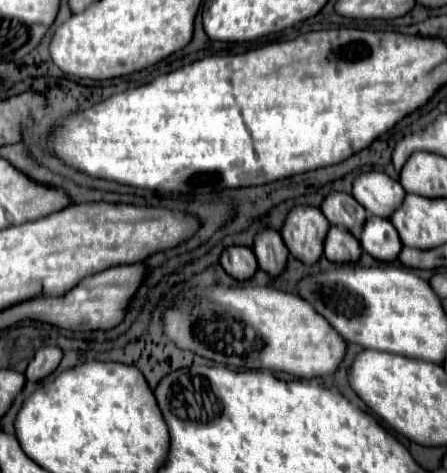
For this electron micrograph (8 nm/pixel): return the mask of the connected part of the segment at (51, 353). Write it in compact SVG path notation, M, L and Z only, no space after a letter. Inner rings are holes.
M42 346L36 356L30 360L28 368L26 368L26 378L28 380L40 380L44 376L48 376L62 358L62 350L58 346Z

